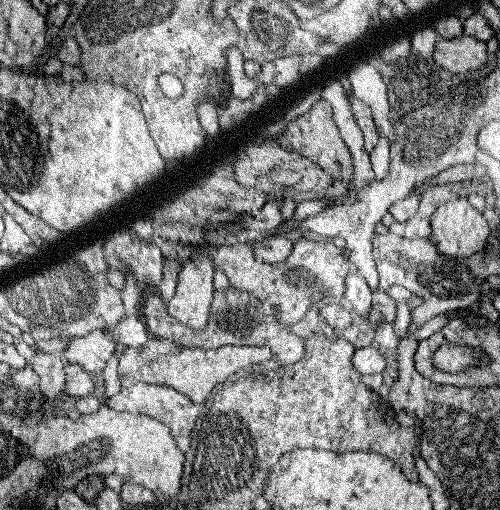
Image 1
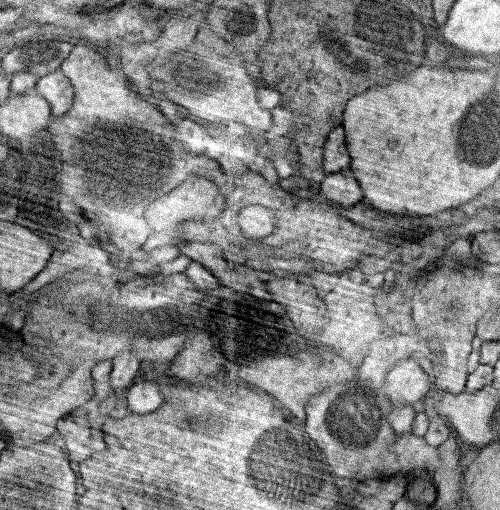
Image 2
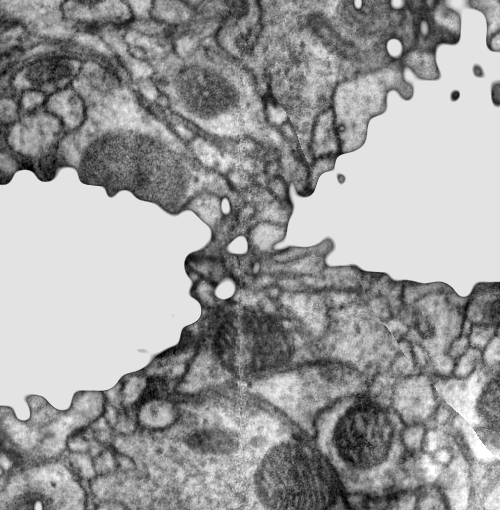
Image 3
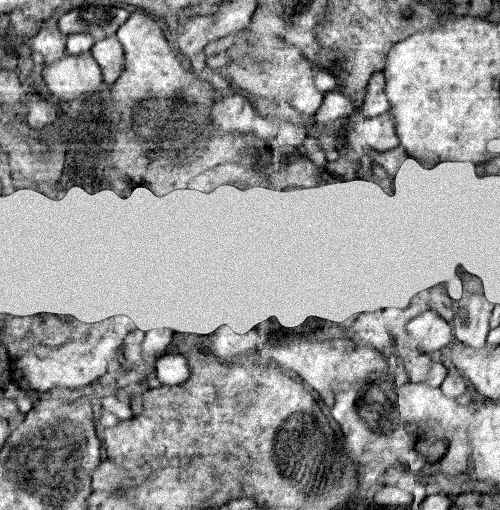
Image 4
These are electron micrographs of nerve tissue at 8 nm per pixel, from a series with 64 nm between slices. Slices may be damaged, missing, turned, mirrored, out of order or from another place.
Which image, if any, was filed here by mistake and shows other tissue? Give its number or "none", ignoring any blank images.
none

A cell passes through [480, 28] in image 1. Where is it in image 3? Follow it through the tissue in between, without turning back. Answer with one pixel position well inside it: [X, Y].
[6, 109]

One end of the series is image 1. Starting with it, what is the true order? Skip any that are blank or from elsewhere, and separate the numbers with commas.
1, 4, 2, 3

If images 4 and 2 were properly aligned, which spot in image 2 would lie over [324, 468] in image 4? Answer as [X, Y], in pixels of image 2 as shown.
[301, 484]

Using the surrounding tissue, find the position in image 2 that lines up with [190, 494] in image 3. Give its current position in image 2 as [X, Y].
[180, 477]

